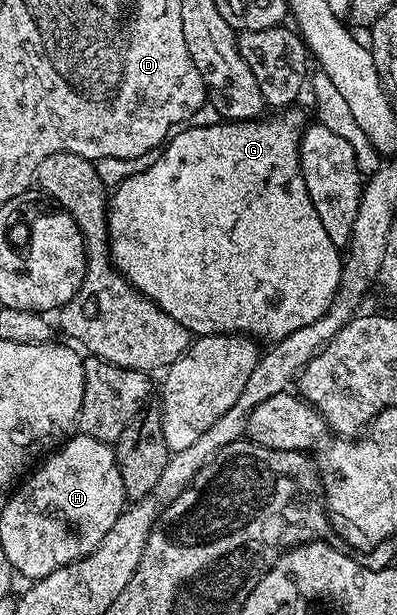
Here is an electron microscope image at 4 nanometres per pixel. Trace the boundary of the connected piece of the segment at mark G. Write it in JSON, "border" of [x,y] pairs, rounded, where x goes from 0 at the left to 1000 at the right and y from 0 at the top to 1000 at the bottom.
{"border":[[[720,177],[708,184],[690,184],[683,193],[652,190],[617,200],[562,197],[531,207],[471,205],[431,218],[395,254],[401,259],[370,278],[348,278],[340,285],[322,286],[290,311],[285,306],[275,319],[267,371],[277,374],[277,418],[287,433],[305,441],[320,460],[332,462],[355,480],[370,480],[406,506],[423,509],[423,515],[453,522],[453,528],[463,528],[463,535],[491,546],[602,543],[642,554],[723,551],[728,545],[746,541],[746,535],[766,535],[766,528],[786,528],[786,522],[816,515],[816,509],[841,491],[851,459],[861,455],[864,416],[836,385],[826,385],[816,366],[806,366],[786,320],[776,320],[761,270],[751,265],[751,237],[776,192],[771,193],[766,182],[741,179]]]}

